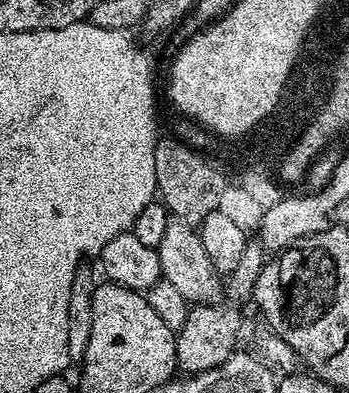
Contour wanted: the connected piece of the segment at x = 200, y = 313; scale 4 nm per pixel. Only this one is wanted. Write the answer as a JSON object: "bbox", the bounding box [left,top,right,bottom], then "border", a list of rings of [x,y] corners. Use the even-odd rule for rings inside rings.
{"bbox":[174,240,264,375],"border":[[[257,240],[247,241],[244,248],[244,256],[240,256],[240,264],[232,268],[228,281],[224,286],[224,300],[217,300],[209,304],[194,304],[190,307],[190,315],[181,329],[176,332],[174,343],[176,344],[176,360],[178,370],[183,375],[199,374],[208,372],[224,360],[228,360],[236,352],[234,346],[238,342],[238,333],[242,330],[242,318],[237,306],[232,301],[238,298],[249,299],[254,289],[254,282],[257,278],[263,277],[264,265],[262,266],[262,254],[264,247]]]}

